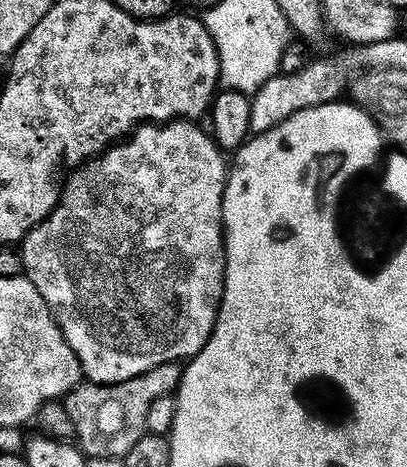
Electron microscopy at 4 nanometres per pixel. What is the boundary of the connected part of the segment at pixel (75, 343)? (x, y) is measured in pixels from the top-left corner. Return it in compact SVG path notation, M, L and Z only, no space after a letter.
M179 119L165 123L143 123L125 139L111 144L97 157L82 162L65 178L58 205L38 226L29 229L20 242L24 275L40 291L44 303L54 315L68 347L76 355L82 368L82 376L96 385L115 385L118 381L132 379L150 371L162 363L181 362L196 356L210 338L212 327L218 318L224 287L226 266L226 243L222 232L222 196L226 186L228 161L223 150L214 144L213 136L190 119Z

